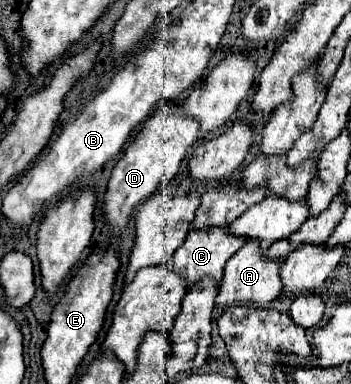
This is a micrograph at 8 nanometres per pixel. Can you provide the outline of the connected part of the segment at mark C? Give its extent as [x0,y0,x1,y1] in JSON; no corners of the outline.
[173,227,245,285]

